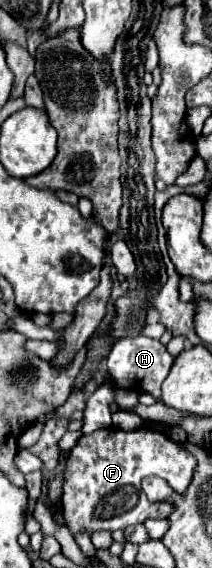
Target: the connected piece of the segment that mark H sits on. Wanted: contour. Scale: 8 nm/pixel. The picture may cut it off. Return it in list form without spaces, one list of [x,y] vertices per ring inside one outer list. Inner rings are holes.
[[[144,335],[124,337],[112,345],[112,351],[108,355],[108,373],[118,385],[122,385],[122,387],[136,385],[140,391],[150,393],[158,401],[162,395],[160,385],[172,367],[172,361],[174,361],[174,357],[166,351],[166,347],[160,341],[148,339]]]

